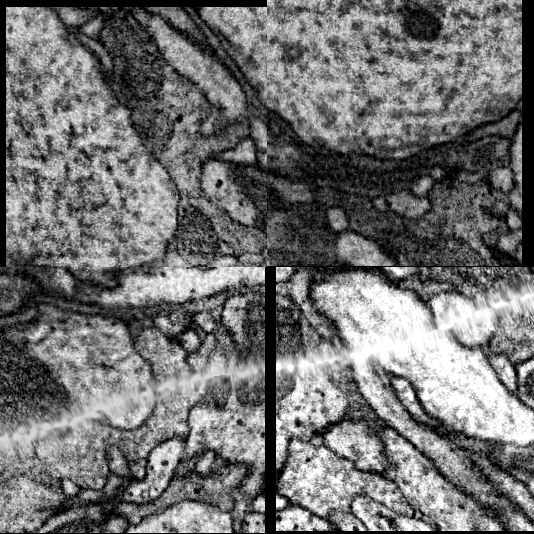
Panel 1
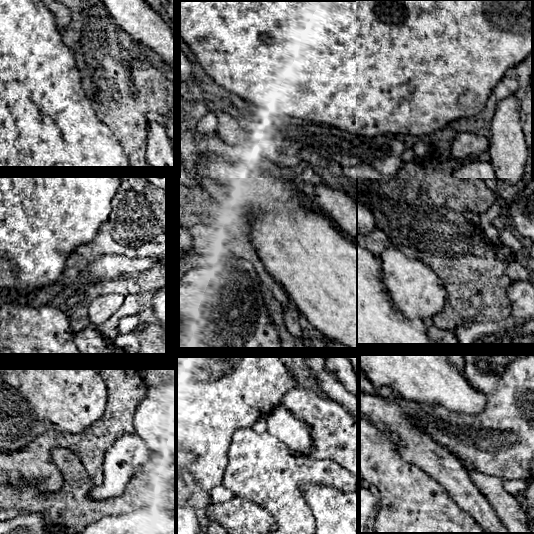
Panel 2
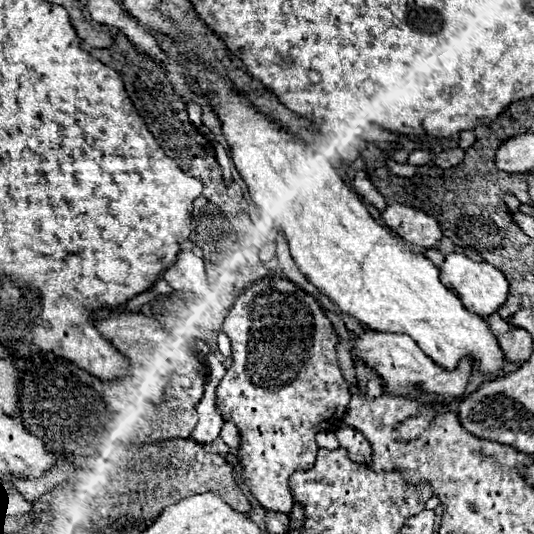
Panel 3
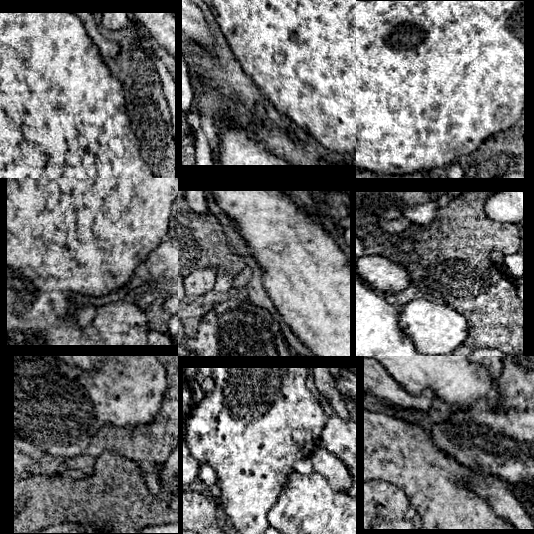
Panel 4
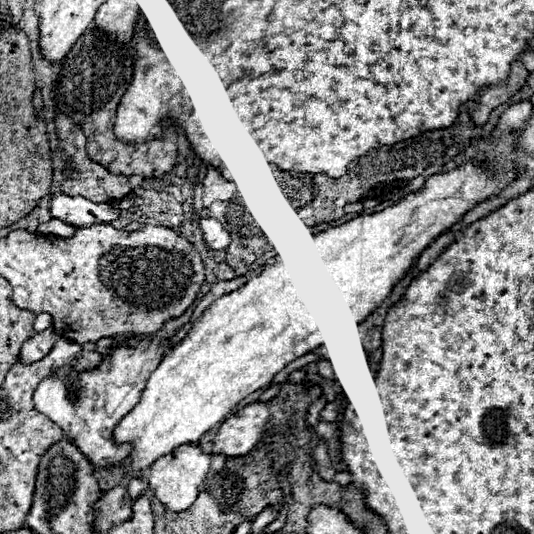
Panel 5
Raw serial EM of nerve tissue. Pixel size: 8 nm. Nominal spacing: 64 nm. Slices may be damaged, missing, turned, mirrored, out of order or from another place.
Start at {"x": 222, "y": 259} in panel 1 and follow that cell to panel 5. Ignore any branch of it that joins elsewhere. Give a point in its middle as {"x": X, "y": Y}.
{"x": 215, "y": 237}

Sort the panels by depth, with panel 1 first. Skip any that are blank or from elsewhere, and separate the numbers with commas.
1, 2, 4, 3, 5

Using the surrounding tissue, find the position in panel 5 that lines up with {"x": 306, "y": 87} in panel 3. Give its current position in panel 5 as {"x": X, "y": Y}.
{"x": 431, "y": 302}

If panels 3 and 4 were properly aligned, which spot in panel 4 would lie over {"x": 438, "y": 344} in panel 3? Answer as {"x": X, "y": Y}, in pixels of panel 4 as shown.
{"x": 402, "y": 364}

